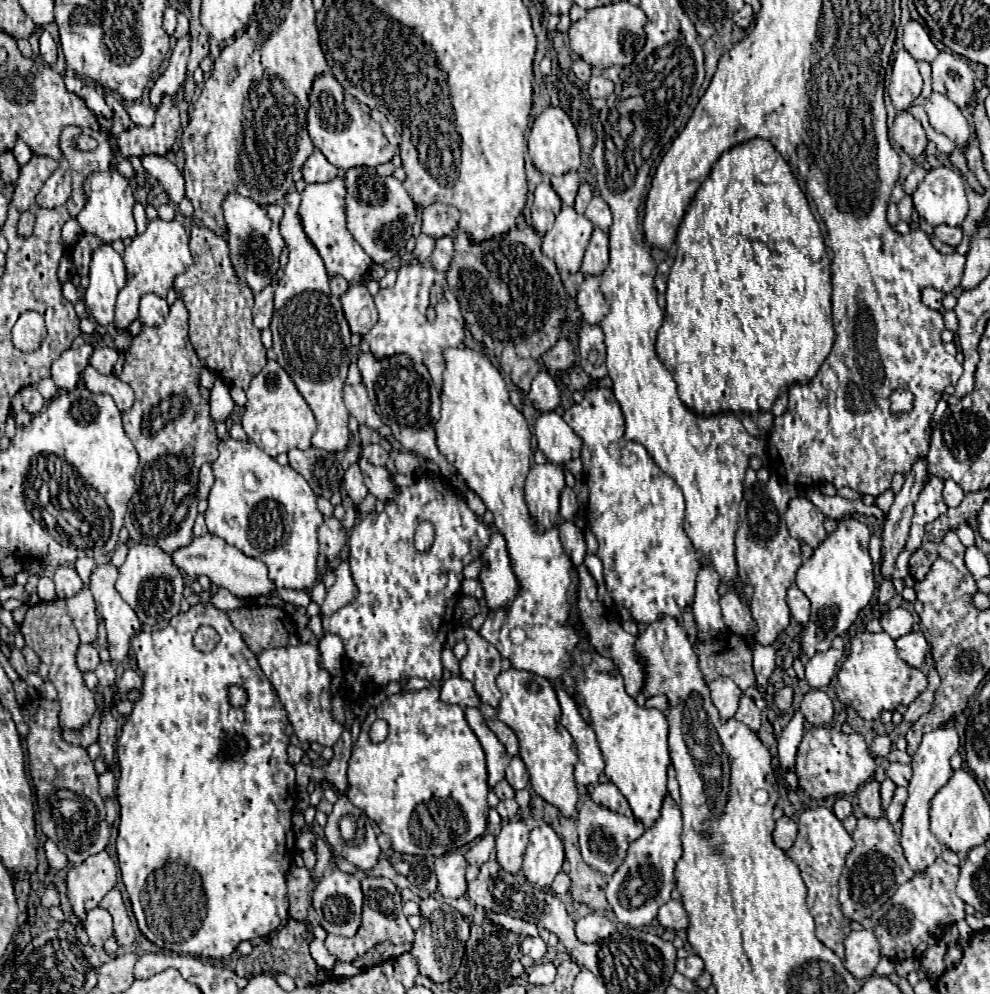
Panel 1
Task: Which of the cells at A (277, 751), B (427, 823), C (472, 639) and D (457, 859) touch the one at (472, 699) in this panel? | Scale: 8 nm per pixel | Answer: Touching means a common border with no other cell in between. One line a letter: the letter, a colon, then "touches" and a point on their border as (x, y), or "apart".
A: apart
B: touches (447, 703)
C: touches (473, 687)
D: apart

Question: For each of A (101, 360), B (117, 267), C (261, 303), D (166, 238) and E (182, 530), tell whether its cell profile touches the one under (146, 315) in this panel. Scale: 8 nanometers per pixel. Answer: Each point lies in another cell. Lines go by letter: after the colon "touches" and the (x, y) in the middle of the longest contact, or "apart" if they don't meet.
A: apart
B: apart
C: apart
D: touches (143, 295)
E: touches (163, 321)

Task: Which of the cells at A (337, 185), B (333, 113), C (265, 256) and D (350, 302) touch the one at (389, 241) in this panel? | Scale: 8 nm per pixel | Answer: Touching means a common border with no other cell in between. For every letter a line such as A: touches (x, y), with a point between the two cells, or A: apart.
A: touches (346, 223)
B: touches (359, 166)
C: apart
D: apart

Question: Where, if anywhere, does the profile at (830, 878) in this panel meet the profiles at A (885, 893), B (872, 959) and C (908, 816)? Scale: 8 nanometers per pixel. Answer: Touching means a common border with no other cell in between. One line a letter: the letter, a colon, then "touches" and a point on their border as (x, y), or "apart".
A: touches (839, 879)
B: touches (844, 946)
C: apart

